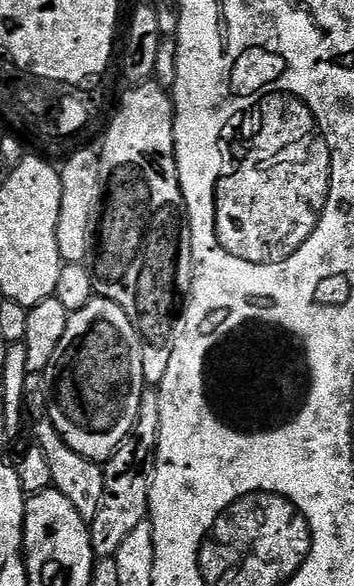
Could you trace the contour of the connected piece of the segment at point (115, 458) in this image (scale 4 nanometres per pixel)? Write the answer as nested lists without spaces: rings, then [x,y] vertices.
[[[147,392],[141,398],[139,416],[127,432],[123,444],[104,463],[105,483],[103,500],[99,512],[89,522],[89,535],[94,555],[98,559],[112,559],[119,552],[119,544],[131,536],[135,528],[149,517],[149,493],[153,483],[153,469],[157,463],[157,441],[159,440],[159,400],[156,393]]]

